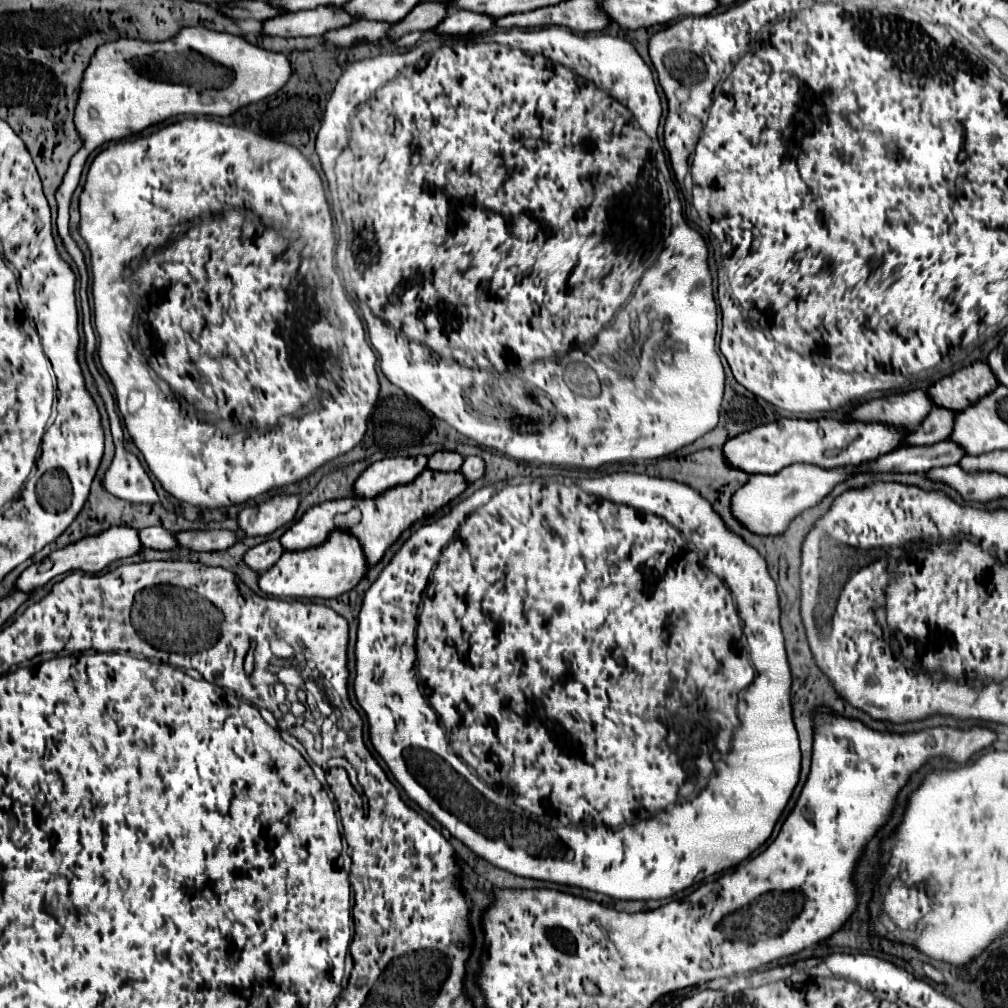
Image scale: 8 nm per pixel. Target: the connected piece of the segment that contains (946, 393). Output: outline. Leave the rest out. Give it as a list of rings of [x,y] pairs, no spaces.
[[[976,360],[974,364],[954,372],[952,376],[938,380],[932,388],[928,388],[928,394],[936,406],[960,412],[984,398],[996,386],[998,380],[996,376],[992,376],[992,368],[988,368],[988,362]]]

